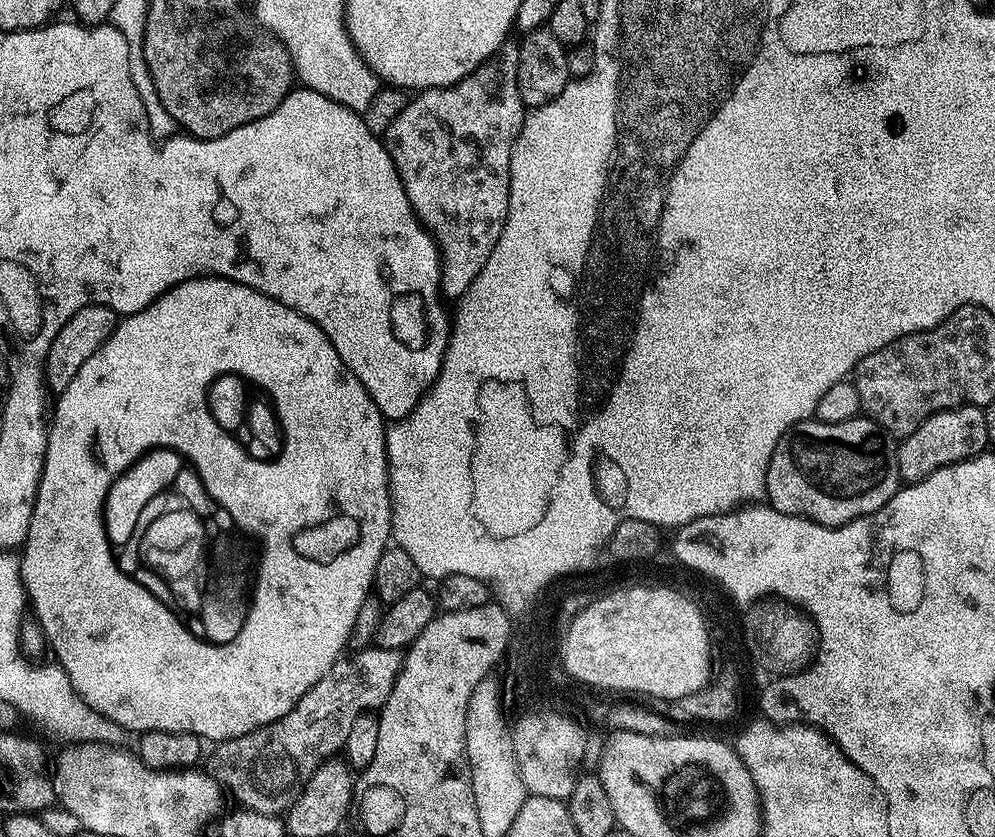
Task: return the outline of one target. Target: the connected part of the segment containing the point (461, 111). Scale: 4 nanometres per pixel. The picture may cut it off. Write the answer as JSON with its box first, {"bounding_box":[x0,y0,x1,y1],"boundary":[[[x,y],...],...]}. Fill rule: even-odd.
{"bounding_box":[382,38,526,298],"boundary":[[[509,38],[499,52],[456,84],[417,91],[402,114],[390,122],[390,130],[386,130],[382,137],[400,181],[404,183],[410,206],[440,249],[440,290],[445,297],[460,298],[467,292],[482,266],[486,266],[486,258],[490,258],[490,250],[494,250],[508,217],[510,158],[526,115],[526,105],[518,90],[519,57],[519,43]]]}

